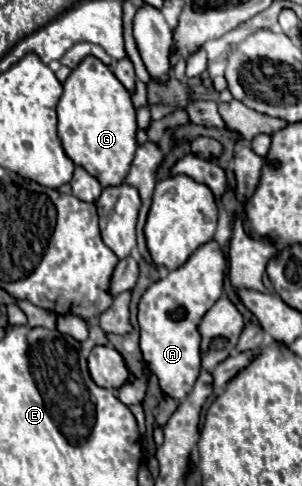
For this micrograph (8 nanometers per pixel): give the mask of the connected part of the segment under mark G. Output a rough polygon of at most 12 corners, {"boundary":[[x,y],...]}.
{"boundary":[[98,57],[64,83],[58,137],[102,187],[136,153],[128,89]]}

